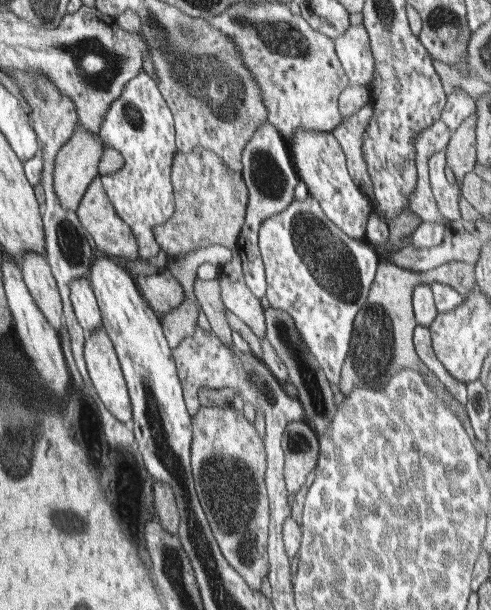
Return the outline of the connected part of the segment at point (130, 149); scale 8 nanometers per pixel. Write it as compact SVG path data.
M143 68L124 85L122 94L110 105L100 127L99 138L108 149L117 150L124 159L120 170L100 178L106 198L118 218L130 225L135 234L139 258L154 258L162 249L156 242L153 228L166 223L174 215L175 200L170 176L178 150L173 114L157 83Z

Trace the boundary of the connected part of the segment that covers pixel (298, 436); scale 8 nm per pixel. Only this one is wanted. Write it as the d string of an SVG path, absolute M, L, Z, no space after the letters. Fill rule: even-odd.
M306 420L292 421L285 426L281 447L284 451L284 478L287 491L294 496L316 468L319 454L318 435Z

